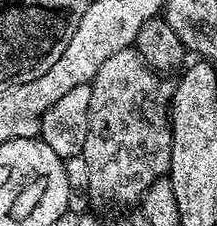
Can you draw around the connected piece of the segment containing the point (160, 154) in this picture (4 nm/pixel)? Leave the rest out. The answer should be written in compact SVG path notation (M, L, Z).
M134 48L114 52L110 60L102 63L102 68L90 79L92 91L90 92L90 108L88 109L88 127L86 128L86 144L84 145L83 157L87 166L90 167L90 184L88 185L87 197L92 197L92 202L96 206L118 206L114 208L132 208L140 201L140 197L154 184L154 180L165 177L172 169L172 123L170 121L170 107L172 104L172 92L174 89L173 79L171 77L161 76L152 67L146 65L140 53Z

